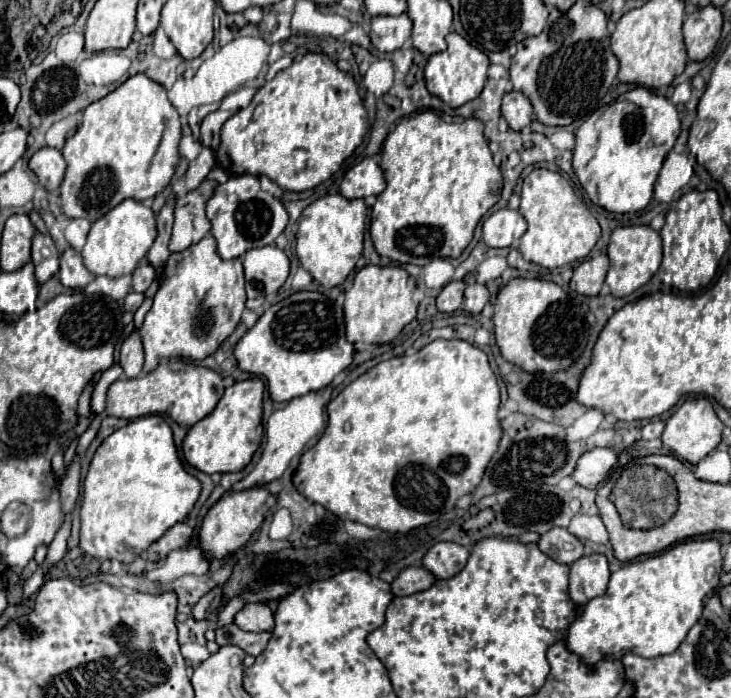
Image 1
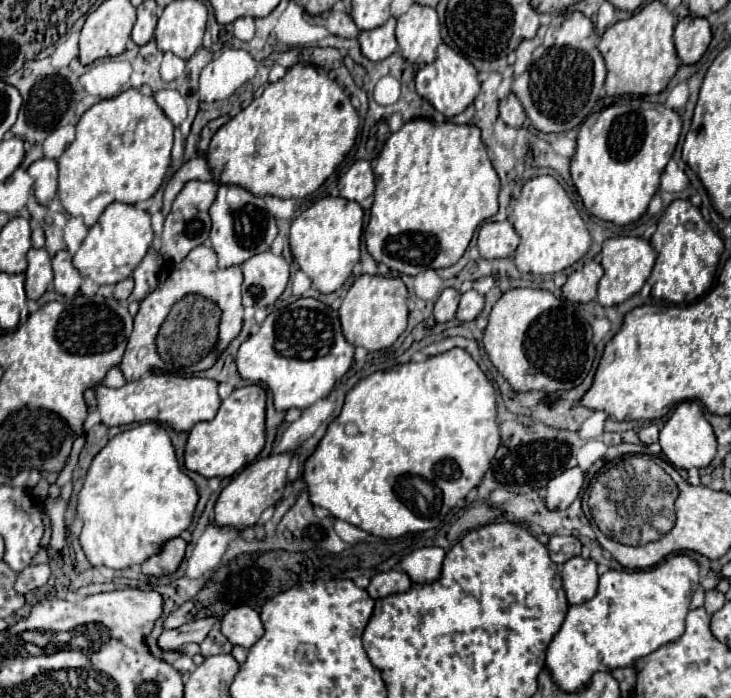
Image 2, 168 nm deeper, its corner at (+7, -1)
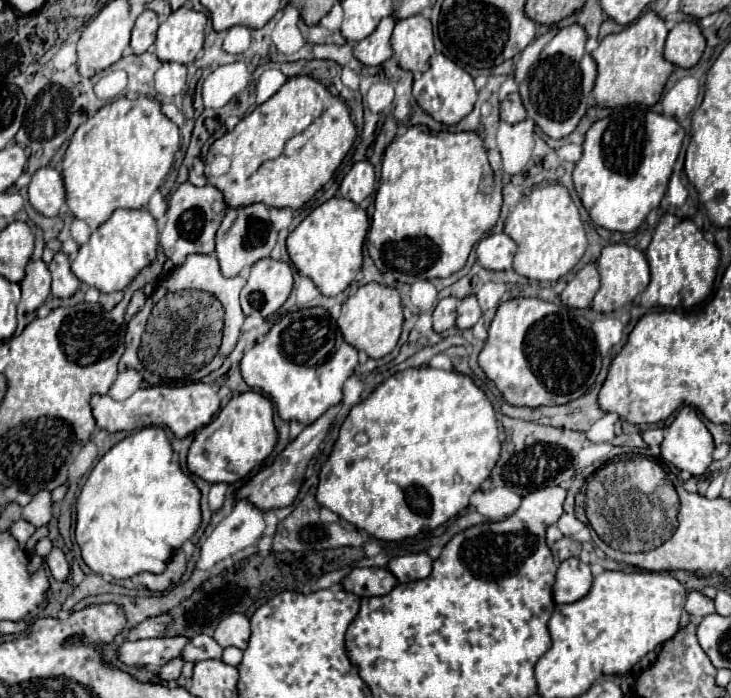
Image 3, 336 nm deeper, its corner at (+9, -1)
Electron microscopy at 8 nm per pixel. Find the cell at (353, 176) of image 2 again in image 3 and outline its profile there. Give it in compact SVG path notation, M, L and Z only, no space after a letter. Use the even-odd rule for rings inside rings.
M360 161L344 177L344 181L340 185L340 195L344 199L360 203L362 199L366 199L374 191L374 185L376 185L374 167L368 161Z

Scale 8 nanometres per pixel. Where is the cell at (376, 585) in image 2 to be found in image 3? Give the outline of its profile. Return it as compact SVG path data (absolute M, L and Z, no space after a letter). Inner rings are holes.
M356 567L342 579L342 589L358 597L384 595L390 593L394 585L396 585L396 577L388 569L380 569L380 567L364 567L364 569Z

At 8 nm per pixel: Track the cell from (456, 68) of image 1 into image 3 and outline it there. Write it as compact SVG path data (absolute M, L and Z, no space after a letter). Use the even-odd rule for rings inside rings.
M436 53L430 57L430 69L422 75L416 75L412 95L416 103L438 123L442 125L456 125L460 119L464 119L476 103L476 87L472 77L458 67L454 61L444 57L442 53Z

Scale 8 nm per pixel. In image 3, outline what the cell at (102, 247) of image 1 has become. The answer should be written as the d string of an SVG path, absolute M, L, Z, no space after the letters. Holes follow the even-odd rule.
M118 209L104 225L100 225L86 245L80 247L72 261L74 275L100 293L126 289L132 279L156 259L158 229L156 219L146 209Z

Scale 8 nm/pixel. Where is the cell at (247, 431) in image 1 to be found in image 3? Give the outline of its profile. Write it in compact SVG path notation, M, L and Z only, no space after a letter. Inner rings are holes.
M254 391L234 395L230 403L214 417L214 421L196 433L188 451L190 473L208 483L236 483L244 479L276 447L278 433L272 415L272 403L264 395Z

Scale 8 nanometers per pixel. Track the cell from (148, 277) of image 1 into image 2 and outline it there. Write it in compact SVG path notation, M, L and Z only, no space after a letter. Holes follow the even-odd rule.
M128 277L128 279L120 281L120 283L116 283L116 289L114 289L114 297L116 297L118 301L126 301L126 299L130 297L132 289L134 289L134 279L132 279L132 277Z

